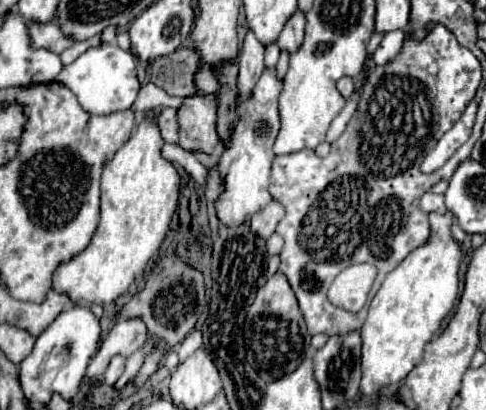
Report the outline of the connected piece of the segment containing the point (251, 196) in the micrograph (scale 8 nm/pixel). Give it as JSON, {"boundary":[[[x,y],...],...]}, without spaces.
{"boundary":[[[267,67],[255,85],[253,93],[239,105],[239,123],[233,129],[233,137],[229,147],[223,151],[219,161],[219,171],[225,181],[225,191],[215,203],[217,217],[233,227],[249,221],[249,217],[263,209],[271,201],[269,193],[269,175],[271,163],[275,159],[273,143],[279,135],[281,119],[279,119],[279,93],[283,91],[283,81],[277,77],[275,67]]]}

